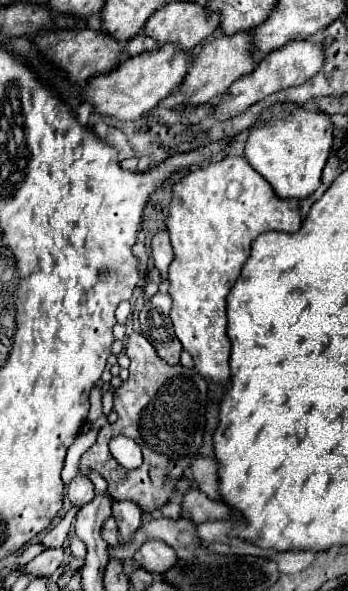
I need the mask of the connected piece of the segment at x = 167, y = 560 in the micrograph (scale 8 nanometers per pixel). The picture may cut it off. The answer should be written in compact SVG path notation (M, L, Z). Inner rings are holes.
M146 541L146 545L136 551L134 559L142 569L150 573L166 573L178 563L174 549L170 549L170 545L164 541Z

